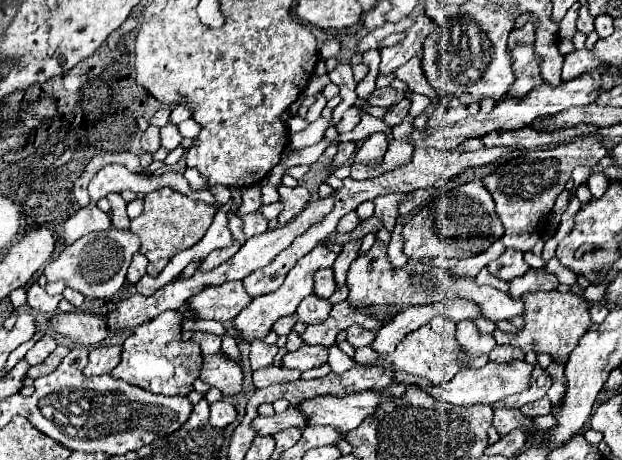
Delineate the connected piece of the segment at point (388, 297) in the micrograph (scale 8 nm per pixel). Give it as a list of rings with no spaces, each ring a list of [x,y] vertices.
[[[375,242],[371,250],[359,252],[359,256],[353,260],[349,274],[347,274],[347,286],[349,286],[349,304],[361,312],[375,314],[377,320],[389,322],[393,314],[403,312],[409,306],[419,306],[419,304],[433,304],[433,302],[445,302],[453,298],[465,298],[471,300],[473,304],[479,306],[483,318],[487,320],[511,320],[515,316],[523,314],[523,304],[513,300],[509,294],[491,288],[491,286],[479,286],[475,278],[469,276],[457,276],[451,270],[445,268],[433,268],[427,262],[421,260],[407,260],[403,268],[393,268],[391,262],[387,260],[387,244],[385,242]]]

